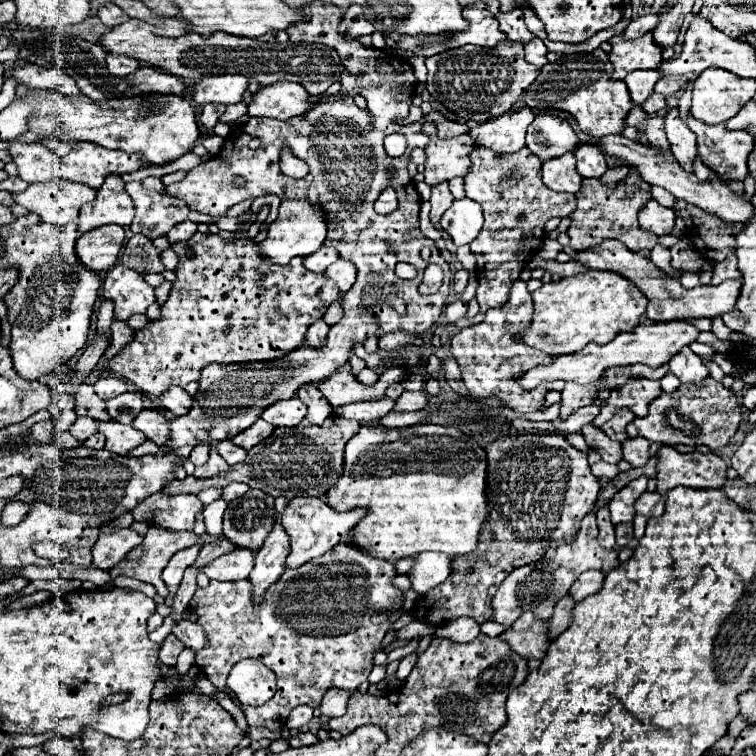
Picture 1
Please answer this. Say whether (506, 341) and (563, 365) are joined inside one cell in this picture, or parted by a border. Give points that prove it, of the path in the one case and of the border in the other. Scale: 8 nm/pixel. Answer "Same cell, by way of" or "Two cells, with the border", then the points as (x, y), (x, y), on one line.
Two cells, with the border (544, 386), (539, 386), (532, 391), (525, 391), (517, 377), (522, 376), (523, 373), (536, 366), (553, 364), (555, 357)

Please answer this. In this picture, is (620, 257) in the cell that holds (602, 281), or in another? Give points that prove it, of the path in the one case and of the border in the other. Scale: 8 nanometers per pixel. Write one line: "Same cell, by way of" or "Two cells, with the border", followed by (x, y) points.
Two cells, with the border (589, 269), (619, 272), (628, 280), (637, 283), (640, 290), (649, 300), (644, 320)

